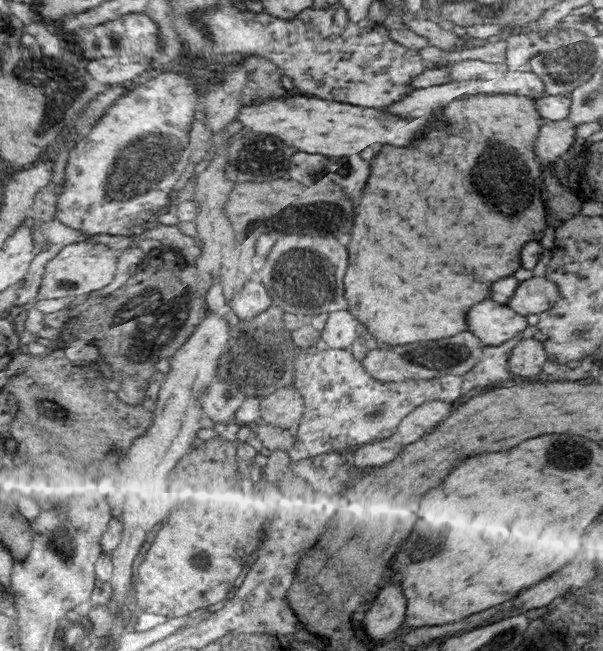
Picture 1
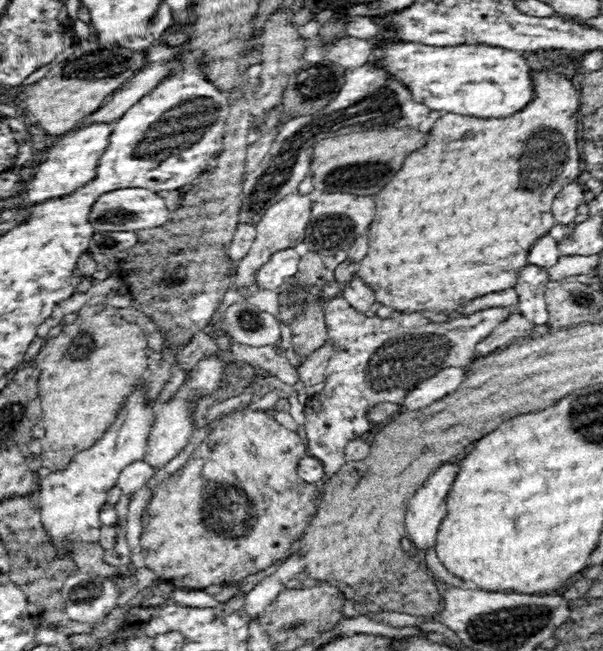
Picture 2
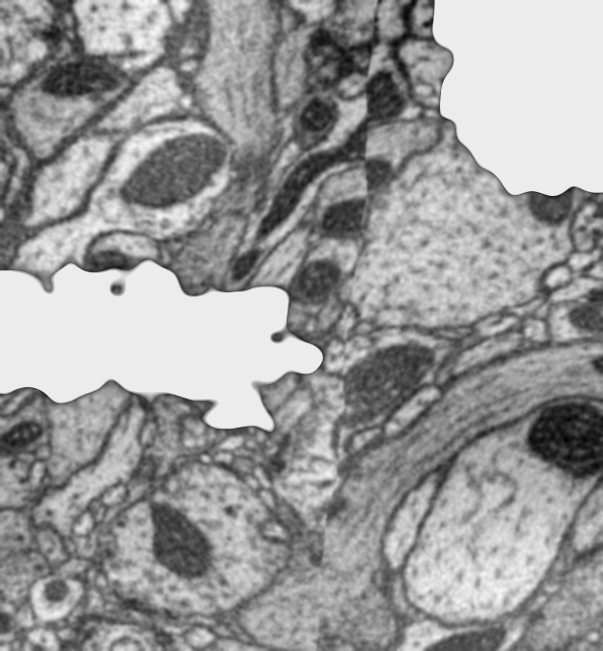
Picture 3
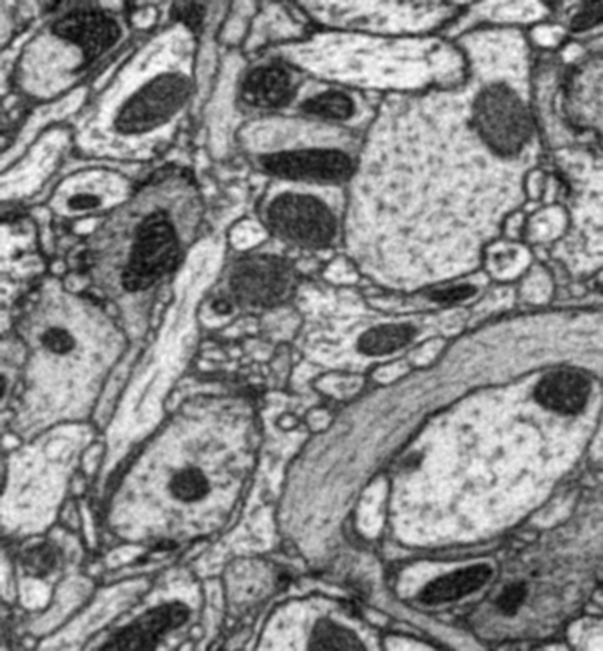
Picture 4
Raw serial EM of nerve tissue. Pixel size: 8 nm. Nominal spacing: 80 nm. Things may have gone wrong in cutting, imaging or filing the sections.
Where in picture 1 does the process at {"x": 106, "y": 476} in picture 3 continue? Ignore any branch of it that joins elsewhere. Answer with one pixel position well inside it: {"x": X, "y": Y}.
{"x": 63, "y": 571}

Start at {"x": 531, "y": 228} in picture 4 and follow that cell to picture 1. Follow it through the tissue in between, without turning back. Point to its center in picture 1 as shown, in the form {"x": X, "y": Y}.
{"x": 534, "y": 296}

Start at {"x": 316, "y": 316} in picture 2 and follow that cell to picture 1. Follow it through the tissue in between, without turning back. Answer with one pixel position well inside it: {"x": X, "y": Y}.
{"x": 284, "y": 408}

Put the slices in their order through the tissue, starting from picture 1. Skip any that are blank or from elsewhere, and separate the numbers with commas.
1, 4, 2, 3

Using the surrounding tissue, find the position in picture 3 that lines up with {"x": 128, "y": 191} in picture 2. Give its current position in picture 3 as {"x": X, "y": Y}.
{"x": 123, "y": 234}

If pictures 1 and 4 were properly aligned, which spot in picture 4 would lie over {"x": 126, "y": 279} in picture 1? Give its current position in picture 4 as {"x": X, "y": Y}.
{"x": 138, "y": 196}

